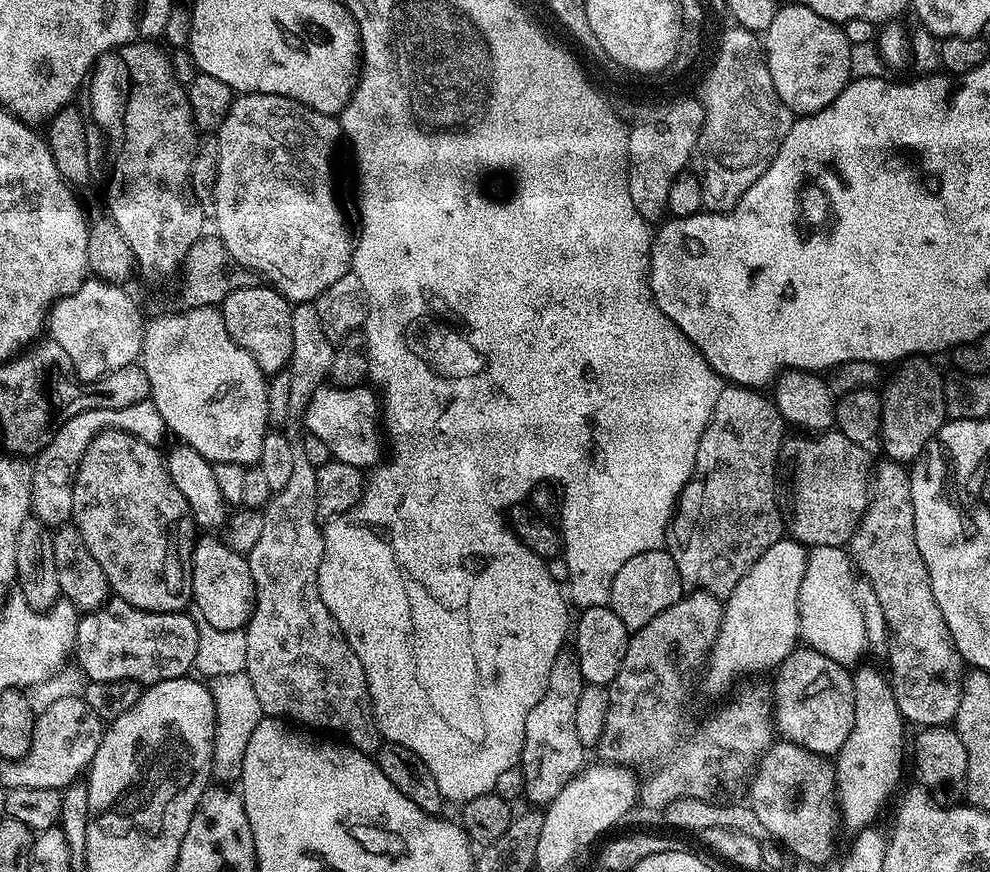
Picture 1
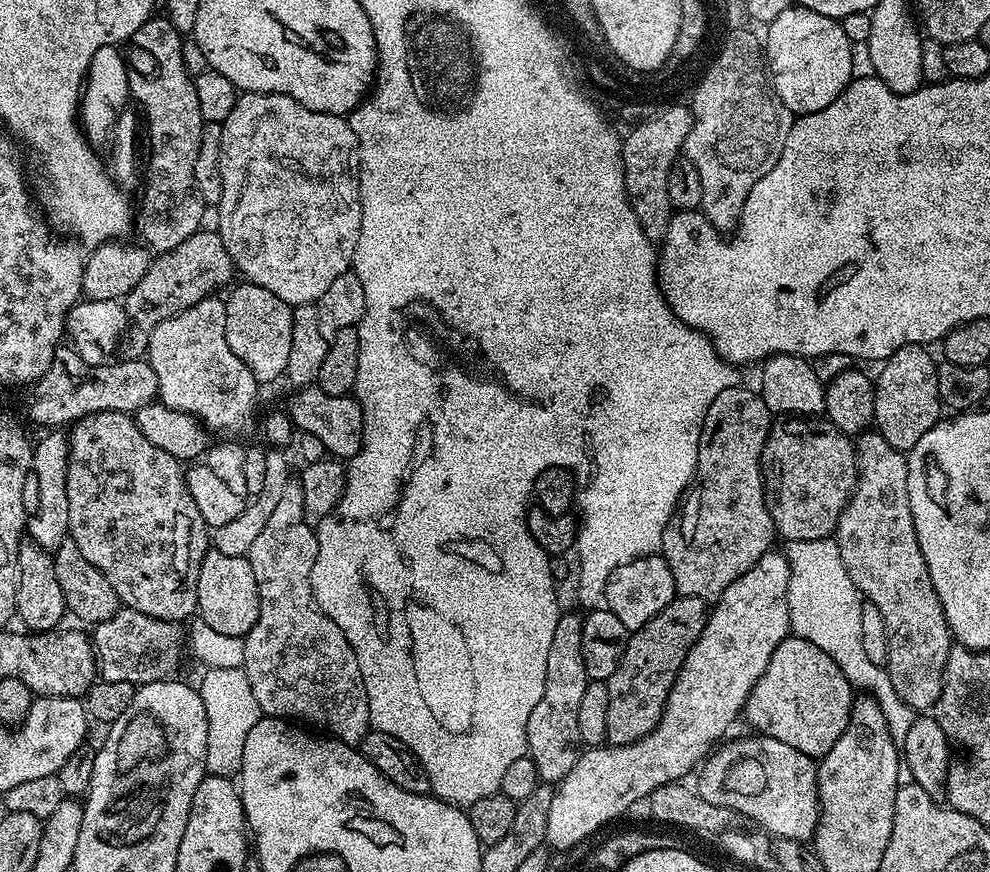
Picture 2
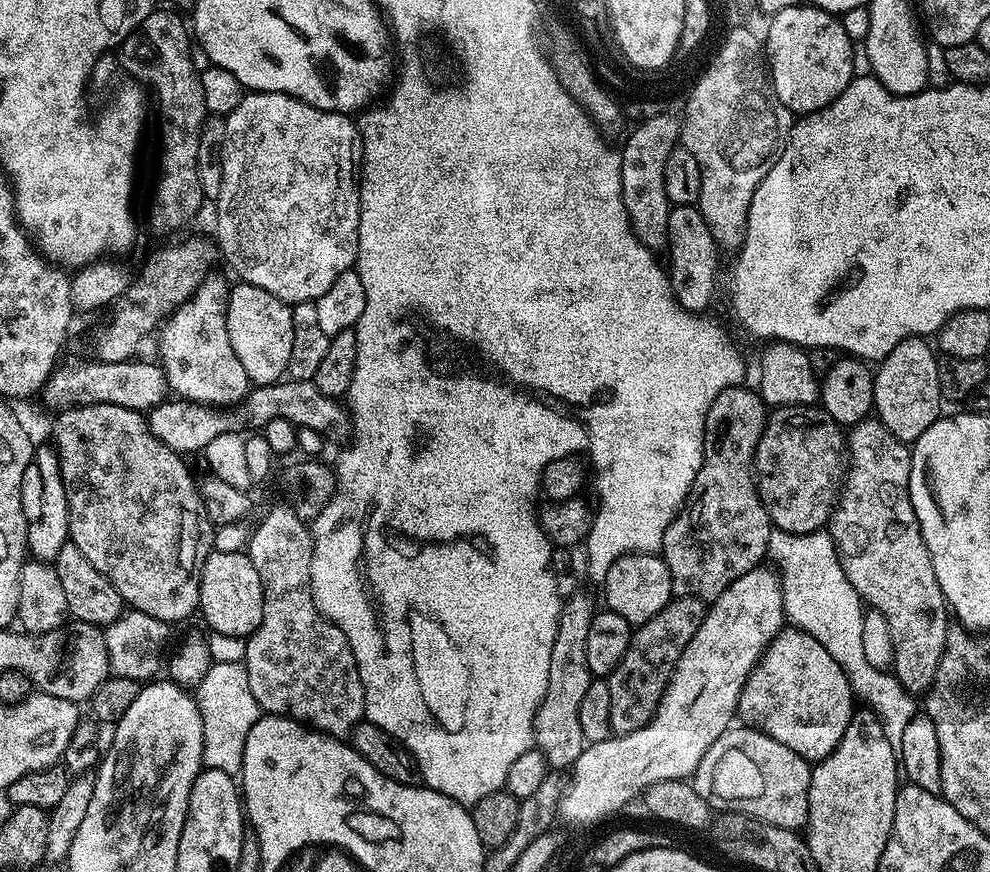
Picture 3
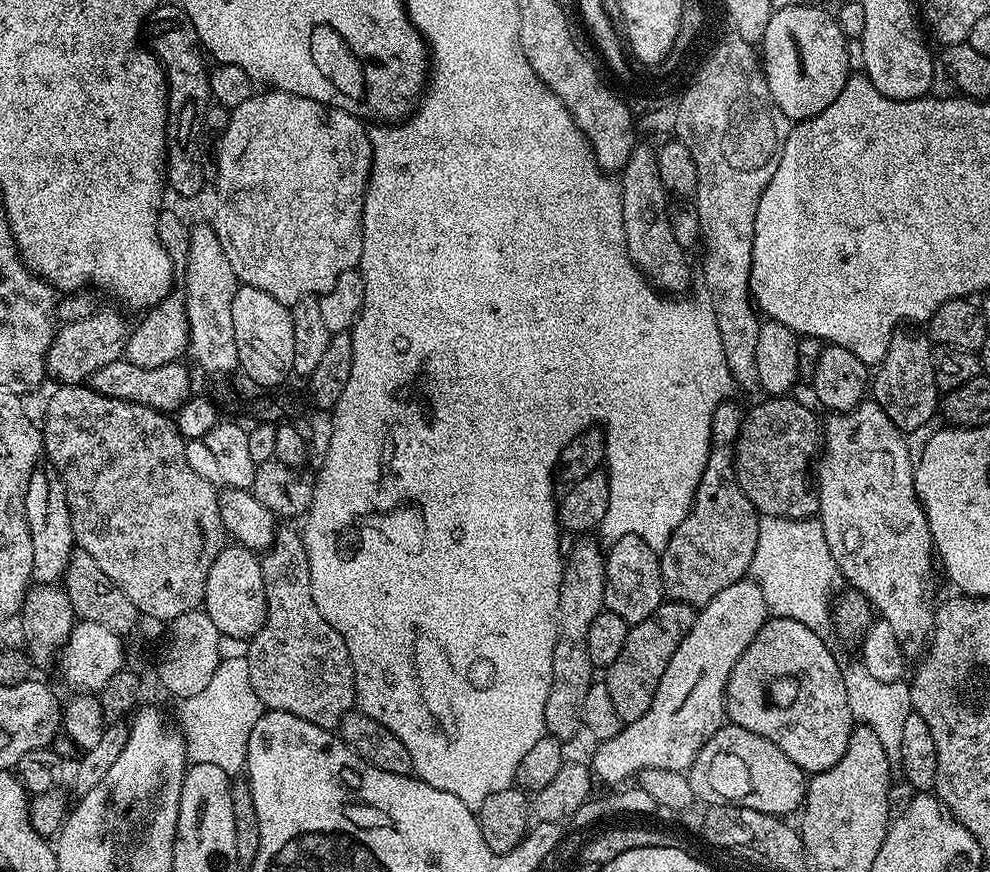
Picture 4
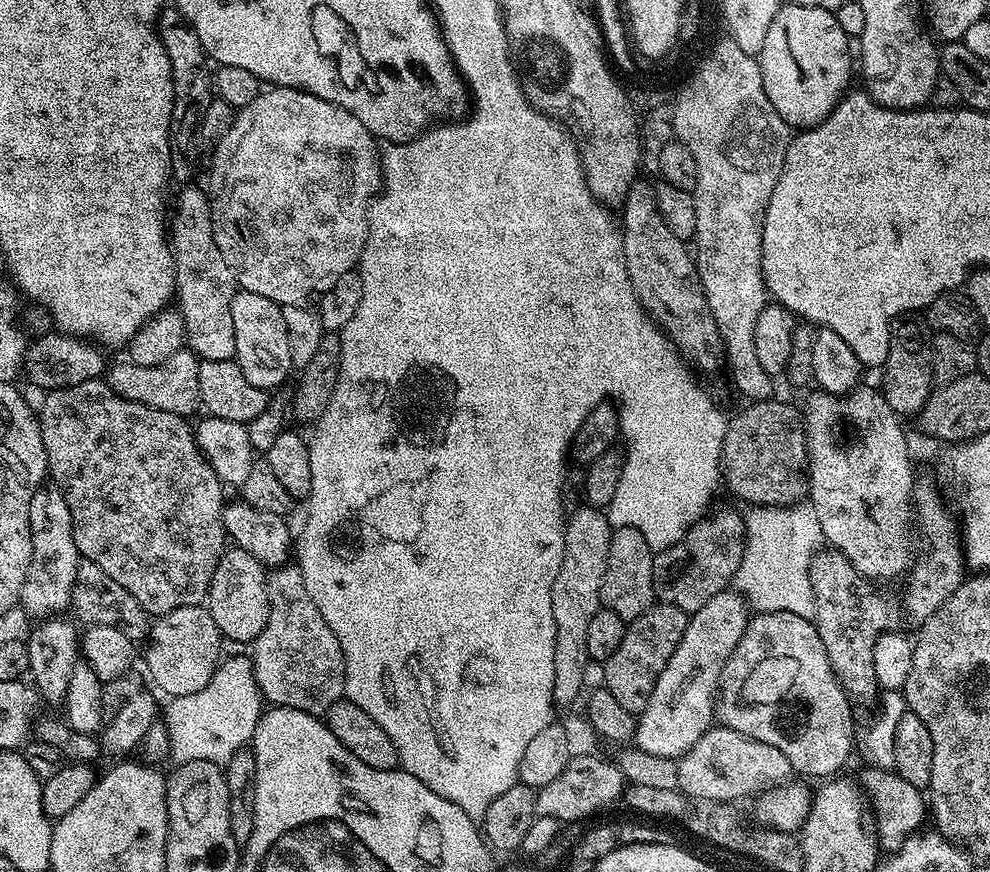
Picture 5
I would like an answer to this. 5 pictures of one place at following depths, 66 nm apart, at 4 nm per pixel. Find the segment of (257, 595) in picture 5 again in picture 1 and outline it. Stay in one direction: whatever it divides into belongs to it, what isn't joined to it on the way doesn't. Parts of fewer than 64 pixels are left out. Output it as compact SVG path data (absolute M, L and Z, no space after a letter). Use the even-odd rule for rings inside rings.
M201 535L192 549L192 604L200 611L199 619L214 626L214 630L239 632L247 625L256 605L254 578L247 559L228 549L223 539L215 540L212 536L215 535Z

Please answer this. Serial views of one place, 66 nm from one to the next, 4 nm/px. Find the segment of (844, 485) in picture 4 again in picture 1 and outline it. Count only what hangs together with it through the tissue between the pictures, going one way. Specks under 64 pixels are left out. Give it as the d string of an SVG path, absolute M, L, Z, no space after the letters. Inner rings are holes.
M884 458L881 461L877 468L875 465L870 480L868 508L850 541L852 563L855 571L874 590L882 605L882 614L886 614L886 672L898 710L909 725L948 726L956 719L960 701L962 661L956 653L946 618L942 618L942 610L938 610L938 602L934 602L930 574L918 550L909 469L895 460Z

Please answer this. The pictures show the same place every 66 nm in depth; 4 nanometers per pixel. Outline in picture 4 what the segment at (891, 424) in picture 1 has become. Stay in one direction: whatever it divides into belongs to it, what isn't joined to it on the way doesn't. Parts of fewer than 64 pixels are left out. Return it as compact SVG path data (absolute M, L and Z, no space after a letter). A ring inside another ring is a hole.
M901 326L893 332L890 346L870 380L871 399L886 410L886 418L890 418L890 422L905 434L926 427L932 415L938 412L938 389L932 365L934 345L921 329L919 332L916 328L919 327Z

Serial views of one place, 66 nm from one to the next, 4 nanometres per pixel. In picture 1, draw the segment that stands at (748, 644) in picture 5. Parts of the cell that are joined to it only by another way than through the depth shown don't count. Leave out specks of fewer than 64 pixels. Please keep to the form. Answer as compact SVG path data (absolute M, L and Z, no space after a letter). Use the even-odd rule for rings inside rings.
M797 646L790 655L780 663L779 668L775 669L776 685L770 688L770 704L774 709L774 728L777 733L789 744L799 744L800 747L816 752L820 756L831 757L840 751L842 742L846 742L846 738L850 738L850 730L854 726L854 690L852 689L852 672L845 665L834 662L830 658L826 658L826 654L818 654L818 650L807 646Z

